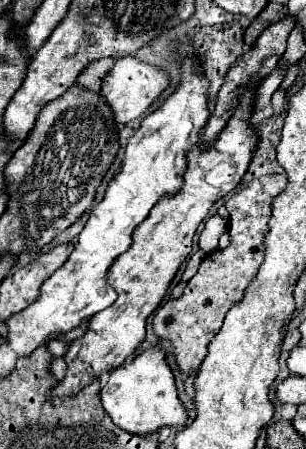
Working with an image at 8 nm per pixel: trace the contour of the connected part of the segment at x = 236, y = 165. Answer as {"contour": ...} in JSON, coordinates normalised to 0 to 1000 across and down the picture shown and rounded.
{"contour":[[[840,189],[794,203],[768,256],[742,269],[729,292],[716,292],[716,305],[690,327],[670,332],[657,327],[657,318],[644,318],[611,336],[611,381],[598,390],[592,425],[520,443],[520,452],[493,465],[493,479],[435,514],[435,541],[422,559],[376,577],[376,586],[363,590],[363,612],[350,612],[350,621],[363,621],[363,635],[382,639],[389,661],[363,684],[324,693],[324,702],[304,702],[291,710],[291,733],[265,755],[232,759],[212,791],[219,835],[160,875],[167,884],[232,884],[258,875],[304,844],[395,813],[422,791],[448,782],[454,764],[474,755],[480,706],[520,684],[572,608],[618,572],[631,523],[650,497],[676,483],[690,461],[722,439],[735,439],[788,408],[788,394],[814,376],[820,350],[846,318],[846,287],[820,269],[833,198]]]}

